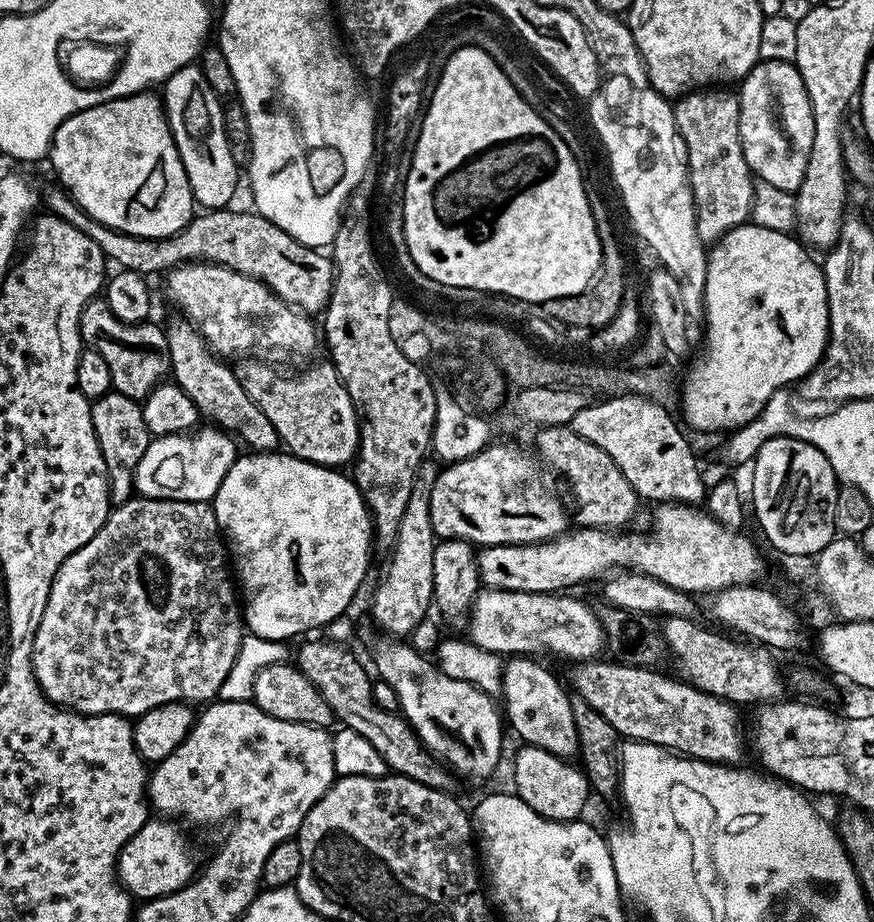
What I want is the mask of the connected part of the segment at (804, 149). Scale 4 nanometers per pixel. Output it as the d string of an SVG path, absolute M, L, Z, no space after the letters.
M761 59L738 84L738 130L742 150L756 180L770 182L778 190L795 193L802 186L810 146L814 146L814 114L802 74L795 63Z

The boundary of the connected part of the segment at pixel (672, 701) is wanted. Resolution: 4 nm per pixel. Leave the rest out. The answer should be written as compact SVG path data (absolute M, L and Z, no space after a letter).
M604 659L575 663L570 672L574 688L571 686L571 689L614 726L617 737L657 744L670 752L711 764L736 766L741 763L744 736L740 733L740 716L735 705L708 695L677 677L670 678L659 669Z

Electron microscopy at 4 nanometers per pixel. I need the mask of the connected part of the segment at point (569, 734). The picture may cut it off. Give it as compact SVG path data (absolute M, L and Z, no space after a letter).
M512 656L503 665L500 696L501 699L504 698L502 708L506 715L507 727L511 731L513 728L524 739L523 743L525 745L550 750L550 754L555 756L575 757L579 753L580 747L578 746L578 730L574 730L574 712L571 697L568 692L566 694L563 686L548 669L532 660L535 659L528 656Z

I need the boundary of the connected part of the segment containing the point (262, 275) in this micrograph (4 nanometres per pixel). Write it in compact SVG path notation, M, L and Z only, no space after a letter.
M59 185L42 188L40 202L51 215L62 218L97 242L104 256L109 261L114 260L116 266L125 271L151 276L158 272L165 273L179 264L218 264L262 281L276 296L310 316L325 311L331 301L335 284L335 265L331 257L292 239L257 212L236 212L234 208L208 210L195 215L191 223L176 235L165 239L140 239L102 226L86 215Z

